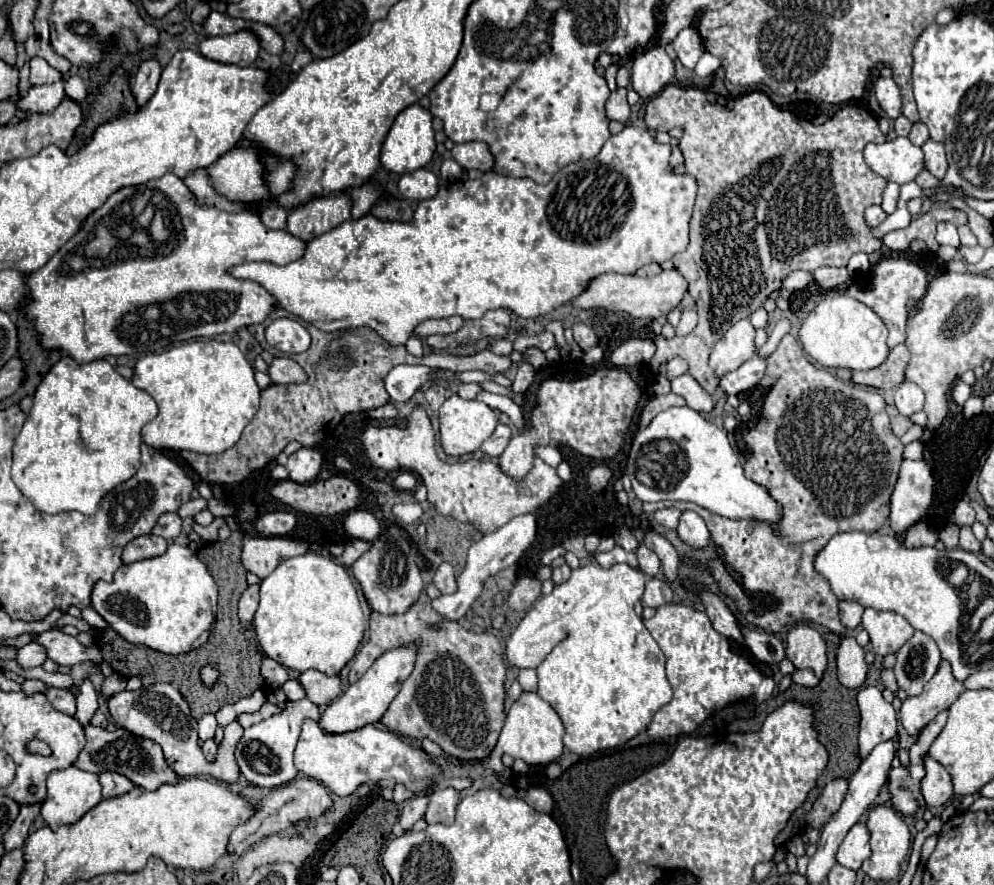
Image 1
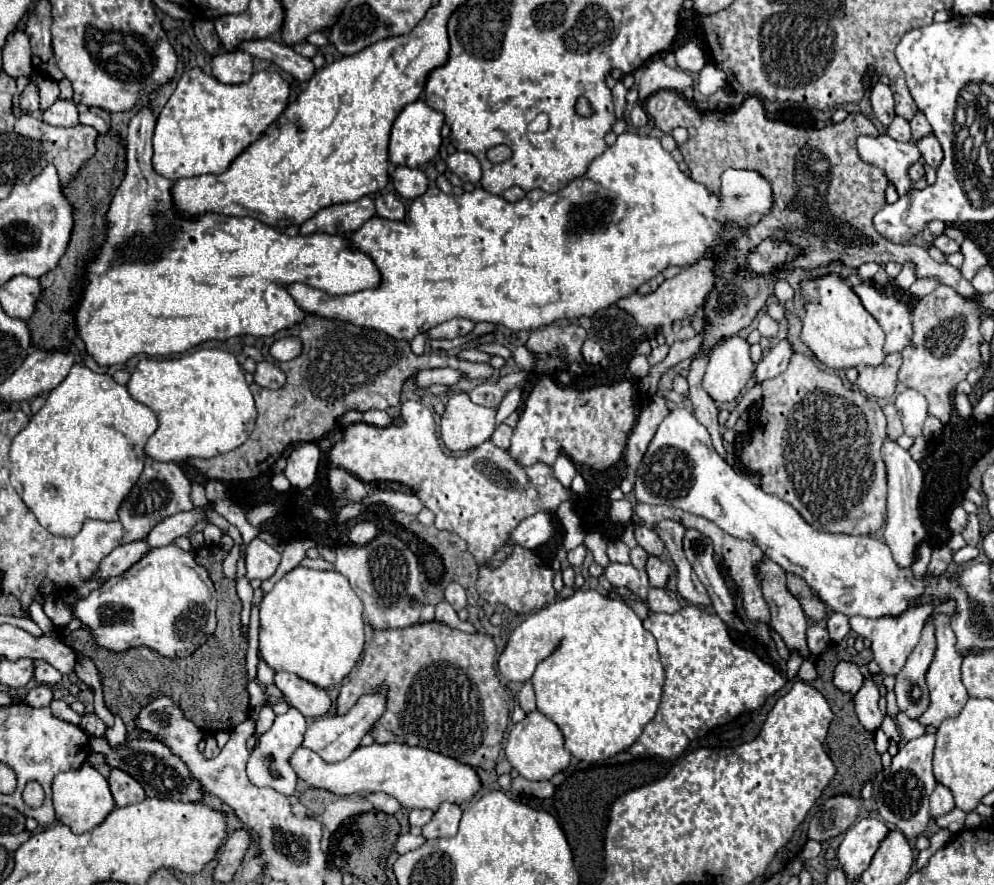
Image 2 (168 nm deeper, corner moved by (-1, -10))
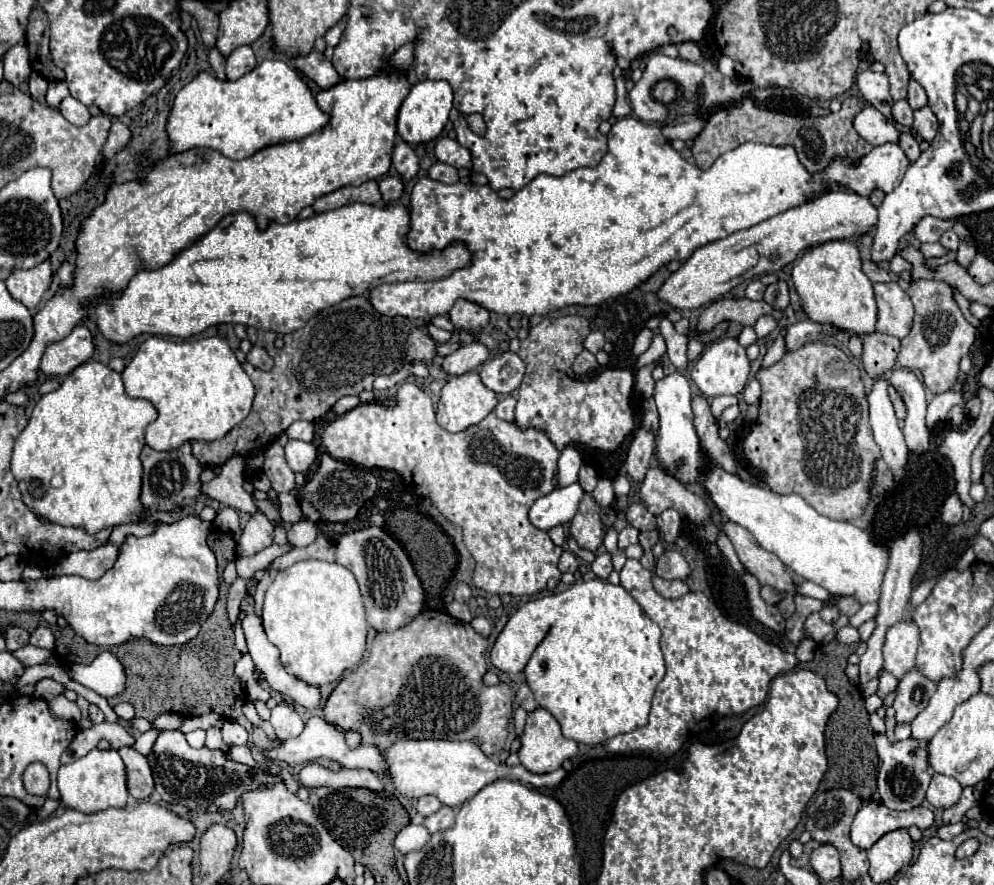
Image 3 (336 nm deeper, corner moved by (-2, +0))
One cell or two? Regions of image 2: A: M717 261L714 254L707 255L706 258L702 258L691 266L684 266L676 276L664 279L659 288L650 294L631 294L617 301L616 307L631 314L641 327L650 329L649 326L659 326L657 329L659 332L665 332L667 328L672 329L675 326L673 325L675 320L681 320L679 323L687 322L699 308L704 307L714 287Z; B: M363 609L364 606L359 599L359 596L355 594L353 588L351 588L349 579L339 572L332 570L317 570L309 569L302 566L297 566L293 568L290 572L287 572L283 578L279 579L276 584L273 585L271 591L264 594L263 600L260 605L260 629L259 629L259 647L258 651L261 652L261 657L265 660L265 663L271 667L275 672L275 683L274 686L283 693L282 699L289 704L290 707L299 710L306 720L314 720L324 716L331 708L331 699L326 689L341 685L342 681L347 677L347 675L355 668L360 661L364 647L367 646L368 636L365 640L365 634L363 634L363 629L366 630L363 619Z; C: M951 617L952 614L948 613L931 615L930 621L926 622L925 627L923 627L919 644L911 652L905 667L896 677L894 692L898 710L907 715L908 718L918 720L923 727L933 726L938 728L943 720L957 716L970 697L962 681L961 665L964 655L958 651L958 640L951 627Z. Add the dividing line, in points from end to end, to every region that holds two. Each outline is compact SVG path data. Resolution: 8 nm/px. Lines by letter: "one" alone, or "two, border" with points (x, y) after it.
A: one
B: two, border (275, 672), (283, 670), (295, 673), (325, 689)
C: two, border (930, 621), (933, 627), (935, 646), (924, 674), (929, 693), (929, 706), (918, 719)

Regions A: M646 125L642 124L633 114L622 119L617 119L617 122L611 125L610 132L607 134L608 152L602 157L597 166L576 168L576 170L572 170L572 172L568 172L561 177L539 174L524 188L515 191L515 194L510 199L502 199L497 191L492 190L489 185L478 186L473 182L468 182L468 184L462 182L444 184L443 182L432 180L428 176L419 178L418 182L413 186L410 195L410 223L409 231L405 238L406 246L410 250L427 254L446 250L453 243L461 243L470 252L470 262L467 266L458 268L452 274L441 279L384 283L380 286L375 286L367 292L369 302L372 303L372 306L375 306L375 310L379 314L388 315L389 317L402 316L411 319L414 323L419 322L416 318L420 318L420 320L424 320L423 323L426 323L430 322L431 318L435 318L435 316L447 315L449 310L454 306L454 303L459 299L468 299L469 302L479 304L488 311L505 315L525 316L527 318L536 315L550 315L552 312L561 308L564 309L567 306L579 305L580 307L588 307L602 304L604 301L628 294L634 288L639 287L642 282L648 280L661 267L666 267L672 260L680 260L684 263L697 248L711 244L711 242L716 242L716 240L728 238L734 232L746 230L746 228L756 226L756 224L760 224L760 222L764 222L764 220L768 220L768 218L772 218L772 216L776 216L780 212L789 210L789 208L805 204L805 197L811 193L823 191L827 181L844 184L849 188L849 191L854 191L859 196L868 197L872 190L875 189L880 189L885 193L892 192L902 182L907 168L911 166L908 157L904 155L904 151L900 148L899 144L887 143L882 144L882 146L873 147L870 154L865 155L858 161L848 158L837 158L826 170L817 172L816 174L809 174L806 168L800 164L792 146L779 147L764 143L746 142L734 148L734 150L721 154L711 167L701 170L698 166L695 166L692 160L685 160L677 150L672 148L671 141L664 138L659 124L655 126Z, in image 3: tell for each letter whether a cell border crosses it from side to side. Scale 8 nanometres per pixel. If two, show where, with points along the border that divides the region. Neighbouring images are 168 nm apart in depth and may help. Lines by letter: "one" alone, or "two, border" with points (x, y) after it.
A: one

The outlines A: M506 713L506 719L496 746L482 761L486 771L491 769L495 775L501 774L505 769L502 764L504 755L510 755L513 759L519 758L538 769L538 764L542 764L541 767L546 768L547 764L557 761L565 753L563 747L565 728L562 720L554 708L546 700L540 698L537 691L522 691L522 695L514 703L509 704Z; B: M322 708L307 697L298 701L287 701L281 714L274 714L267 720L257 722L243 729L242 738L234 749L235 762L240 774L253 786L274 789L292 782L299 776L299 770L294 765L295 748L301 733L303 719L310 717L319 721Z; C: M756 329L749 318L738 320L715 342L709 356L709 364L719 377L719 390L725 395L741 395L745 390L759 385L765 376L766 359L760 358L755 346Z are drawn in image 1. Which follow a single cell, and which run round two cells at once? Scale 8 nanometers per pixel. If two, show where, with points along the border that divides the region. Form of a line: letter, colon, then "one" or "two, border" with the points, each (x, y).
A: one
B: one
C: two, border (756, 352), (738, 367), (723, 373), (719, 377)

